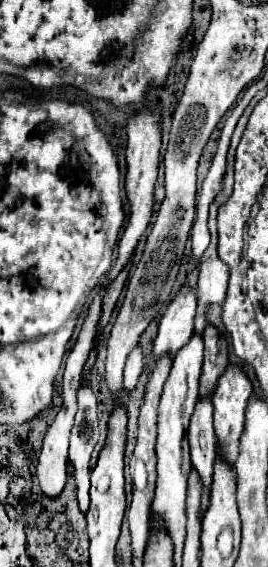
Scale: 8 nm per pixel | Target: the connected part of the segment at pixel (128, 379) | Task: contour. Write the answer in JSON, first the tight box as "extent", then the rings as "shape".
{"extent":[124,345,144,391],"shape":[[[136,345],[134,351],[128,355],[126,369],[124,369],[124,387],[126,387],[128,391],[136,385],[136,381],[138,381],[138,377],[140,377],[140,373],[142,373],[142,365],[144,365],[142,359],[144,359],[142,347]]]}

